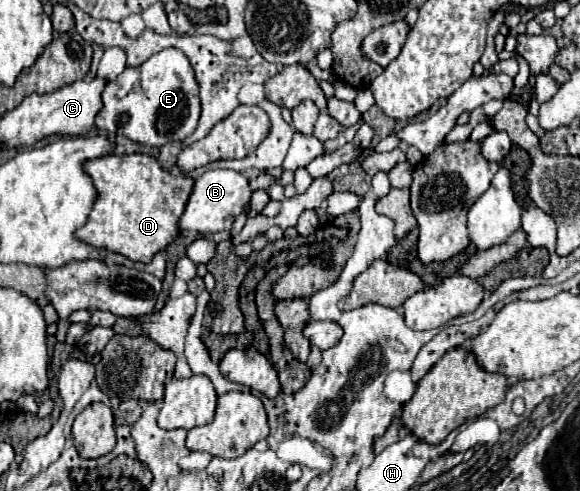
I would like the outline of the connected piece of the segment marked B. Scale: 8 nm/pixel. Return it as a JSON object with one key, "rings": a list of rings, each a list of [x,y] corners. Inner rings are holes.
{"rings":[[[208,170],[204,172],[192,188],[192,194],[186,202],[184,214],[178,220],[180,230],[194,230],[204,236],[212,236],[222,230],[230,230],[236,216],[244,212],[250,200],[250,188],[248,188],[248,178],[240,172],[234,170]]]}

